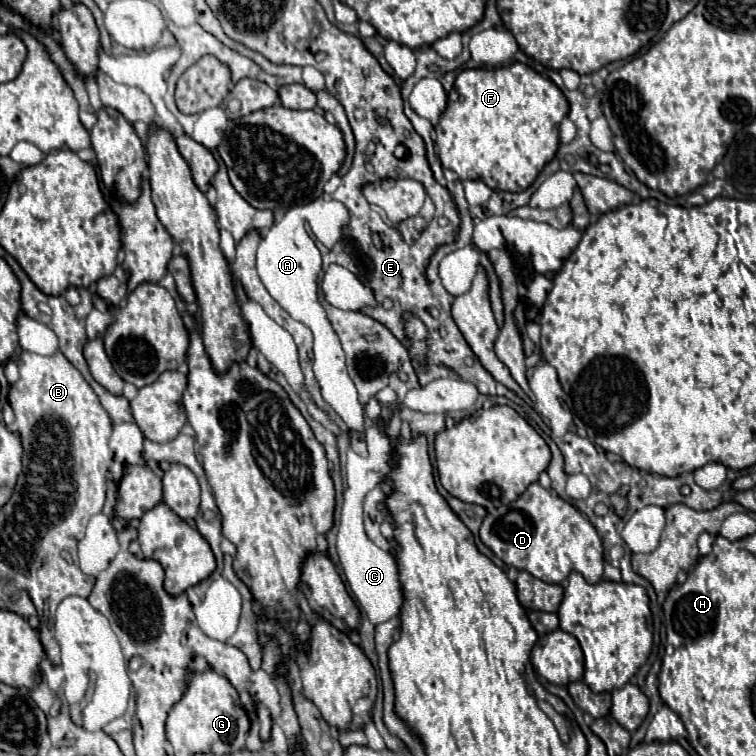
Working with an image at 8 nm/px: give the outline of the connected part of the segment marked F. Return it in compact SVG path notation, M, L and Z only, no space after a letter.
M513 62L511 66L501 66L501 68L475 68L475 70L463 70L457 78L455 78L455 90L459 92L459 96L463 98L461 102L453 102L447 104L445 114L439 118L435 132L437 132L437 156L443 164L443 168L453 170L461 180L483 180L485 184L489 184L489 188L493 190L507 190L507 192L523 192L541 172L541 168L555 156L557 148L559 148L559 122L563 120L563 116L567 116L569 112L569 104L563 96L563 92L549 80L543 78L541 74L537 74L533 68L521 64L521 62Z

